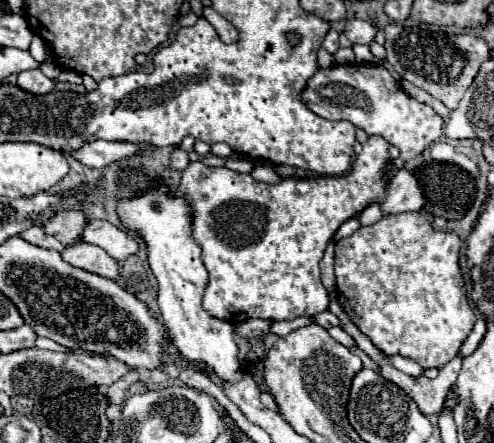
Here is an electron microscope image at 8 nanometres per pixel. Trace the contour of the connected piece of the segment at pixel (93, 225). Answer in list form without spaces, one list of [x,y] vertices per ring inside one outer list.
[[[90,220],[84,228],[84,242],[104,248],[112,258],[124,262],[130,254],[138,254],[138,242],[118,226],[106,220]]]

